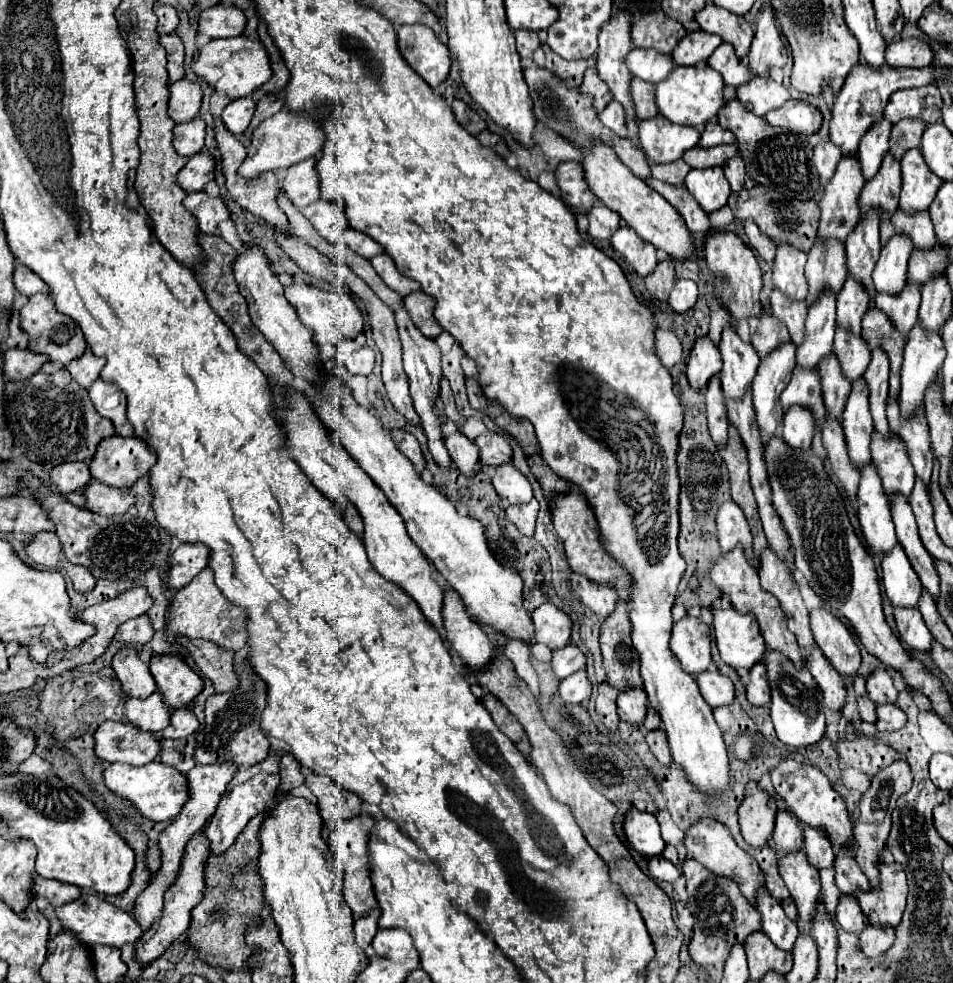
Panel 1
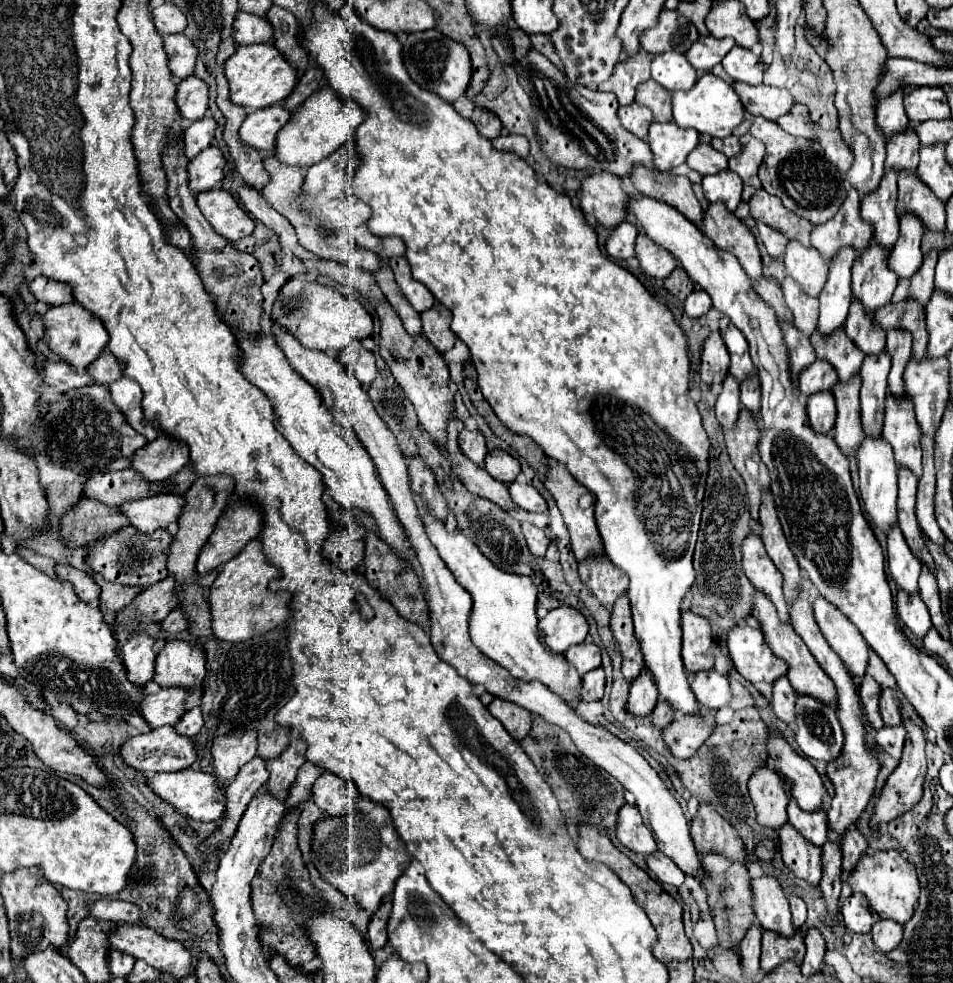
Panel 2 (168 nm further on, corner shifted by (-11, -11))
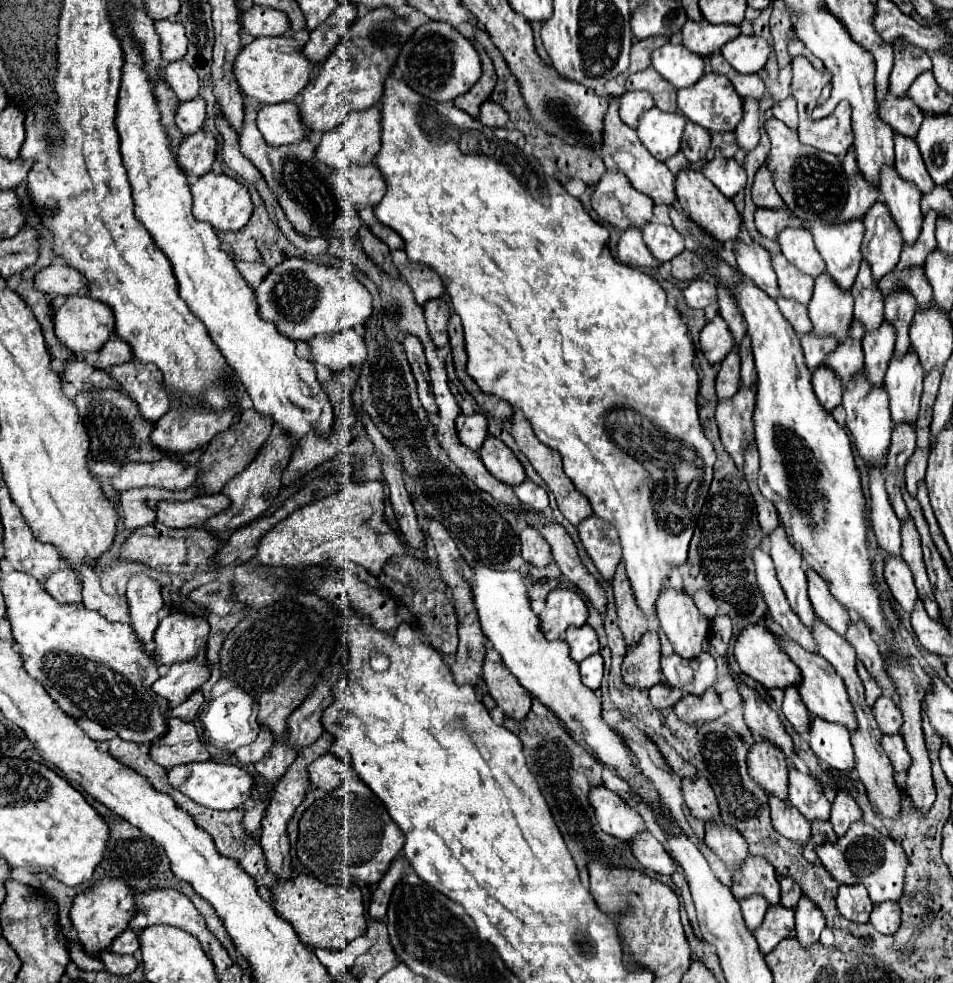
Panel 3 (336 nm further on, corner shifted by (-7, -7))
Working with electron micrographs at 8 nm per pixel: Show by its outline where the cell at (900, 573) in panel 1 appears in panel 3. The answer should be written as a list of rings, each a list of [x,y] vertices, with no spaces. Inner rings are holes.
[[[869,469],[869,489],[871,489],[871,527],[875,531],[877,543],[881,549],[885,549],[887,555],[901,555],[901,523],[895,517],[895,511],[891,509],[883,475],[879,469],[871,473]]]

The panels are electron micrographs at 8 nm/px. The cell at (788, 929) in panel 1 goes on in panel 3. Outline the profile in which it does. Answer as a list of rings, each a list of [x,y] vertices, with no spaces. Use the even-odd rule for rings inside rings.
[[[747,857],[743,869],[733,875],[733,895],[737,899],[745,899],[751,895],[761,895],[769,905],[779,905],[781,889],[775,879],[773,865],[763,857]]]

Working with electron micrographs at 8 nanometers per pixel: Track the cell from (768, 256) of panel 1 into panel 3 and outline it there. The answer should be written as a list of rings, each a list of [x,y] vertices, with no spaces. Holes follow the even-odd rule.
[[[757,209],[755,211],[755,227],[767,239],[777,239],[779,233],[787,227],[799,227],[801,221],[793,213],[779,213],[771,209]]]

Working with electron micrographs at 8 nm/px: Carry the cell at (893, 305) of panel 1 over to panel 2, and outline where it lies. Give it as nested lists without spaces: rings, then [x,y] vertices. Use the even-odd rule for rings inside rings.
[[[927,253],[923,259],[923,265],[919,267],[919,273],[915,273],[915,277],[911,277],[911,279],[903,279],[897,283],[893,303],[899,303],[907,297],[913,297],[921,305],[927,305],[927,301],[933,293],[931,277],[935,273],[935,265],[937,265],[937,253]]]

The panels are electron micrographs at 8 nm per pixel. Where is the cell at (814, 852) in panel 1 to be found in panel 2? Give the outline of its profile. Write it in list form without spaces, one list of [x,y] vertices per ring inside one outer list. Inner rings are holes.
[[[803,589],[793,597],[789,613],[791,613],[791,625],[793,625],[795,633],[805,641],[805,645],[809,647],[813,657],[819,661],[823,671],[833,679],[833,683],[837,687],[837,693],[839,693],[837,717],[839,717],[843,733],[845,733],[845,745],[843,745],[843,753],[835,761],[827,763],[827,777],[831,779],[831,783],[835,787],[835,795],[833,795],[833,803],[831,803],[831,807],[827,811],[827,819],[829,819],[829,825],[831,825],[831,831],[833,831],[833,839],[841,841],[843,833],[847,829],[851,829],[851,825],[855,825],[857,817],[863,813],[863,809],[869,803],[869,797],[875,791],[875,779],[877,779],[877,773],[879,773],[879,763],[865,745],[865,729],[863,729],[861,713],[859,713],[859,697],[857,697],[855,685],[853,685],[853,681],[849,677],[849,671],[845,669],[843,661],[835,655],[835,651],[827,645],[825,637],[821,635],[821,631],[817,627],[817,621],[813,617],[813,607],[811,607],[811,603],[807,599],[807,593]]]

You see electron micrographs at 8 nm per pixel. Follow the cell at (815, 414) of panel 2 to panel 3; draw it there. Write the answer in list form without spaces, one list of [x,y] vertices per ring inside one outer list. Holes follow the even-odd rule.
[[[823,365],[823,369],[815,369],[811,385],[813,385],[813,391],[815,391],[821,407],[827,413],[831,413],[835,407],[841,405],[843,387],[839,385],[839,381],[835,381],[835,373],[831,373],[831,369],[827,369],[825,365]]]

